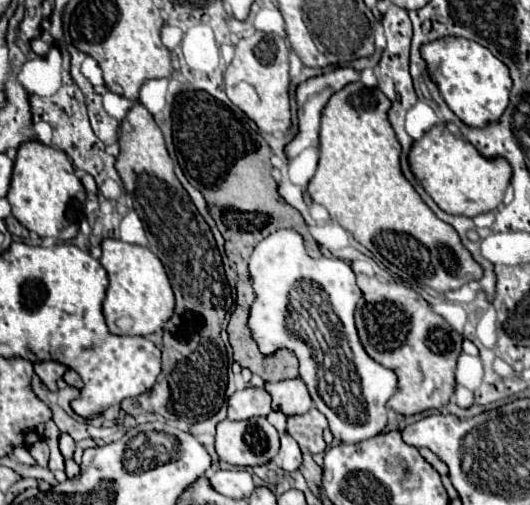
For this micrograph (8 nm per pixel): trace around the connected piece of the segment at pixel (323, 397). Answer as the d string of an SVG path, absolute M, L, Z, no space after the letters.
M277 230L275 234L267 236L263 242L259 242L259 244L255 246L255 250L253 250L253 254L251 254L251 260L249 260L249 272L251 272L251 280L253 280L253 290L255 290L255 294L257 294L257 300L253 302L253 306L251 306L251 310L249 310L249 330L251 330L253 340L255 340L257 346L259 346L261 354L263 354L263 356L273 356L273 354L279 352L279 350L289 350L289 352L293 352L293 354L297 356L297 360L299 360L299 376L301 376L301 380L307 384L307 390L309 390L309 394L311 394L317 410L327 418L329 428L331 428L331 432L333 432L335 438L339 438L339 440L345 442L345 444L357 444L357 442L361 442L361 440L367 440L367 438L373 438L373 436L381 434L383 428L387 426L387 400L389 400L389 398L395 394L395 390L397 390L397 376L395 376L393 370L389 370L389 368L381 366L379 362L375 362L375 360L365 352L365 348L363 348L361 342L359 342L353 314L355 314L355 304L357 304L357 300L361 298L361 290L359 290L359 286L355 284L355 274L353 274L351 266L345 264L345 262L339 260L339 258L325 258L325 256L323 256L323 258L319 258L319 260L313 260L313 258L307 254L303 236L301 236L299 232L295 232L295 230Z

